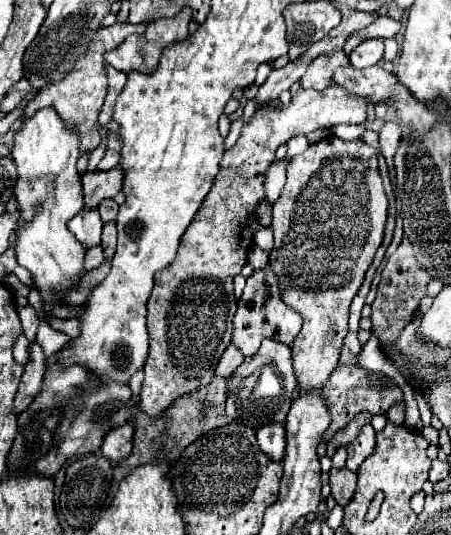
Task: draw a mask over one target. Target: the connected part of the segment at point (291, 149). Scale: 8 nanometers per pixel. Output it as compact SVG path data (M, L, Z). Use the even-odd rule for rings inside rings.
M298 135L292 137L286 144L287 144L286 159L288 160L292 159L297 155L302 154L309 147L306 135Z

